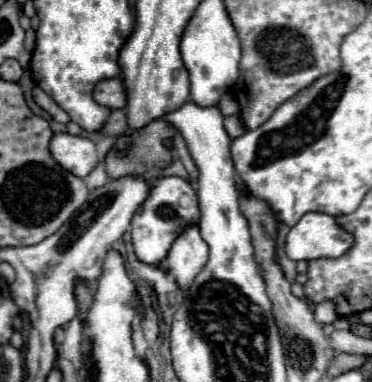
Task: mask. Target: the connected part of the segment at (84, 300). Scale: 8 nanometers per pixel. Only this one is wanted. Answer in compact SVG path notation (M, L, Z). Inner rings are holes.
M78 282L76 284L76 290L74 290L74 294L76 294L76 300L78 300L78 312L80 312L80 320L84 322L86 320L86 312L88 312L88 308L90 308L90 304L92 304L92 294L90 294L90 288L88 288L88 284L86 282Z

